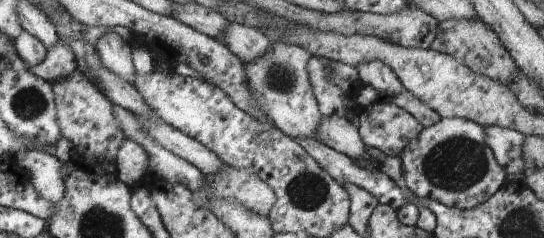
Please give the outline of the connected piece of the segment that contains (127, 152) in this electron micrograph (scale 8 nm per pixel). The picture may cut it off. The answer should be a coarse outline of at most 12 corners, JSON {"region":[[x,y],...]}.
{"region":[[124,140],[114,165],[119,179],[131,187],[149,170],[142,144]]}

